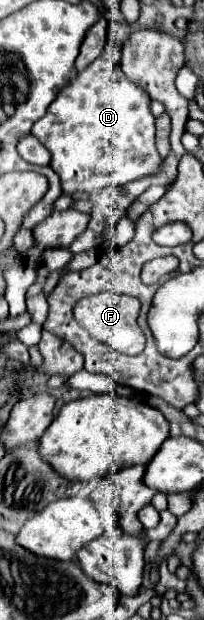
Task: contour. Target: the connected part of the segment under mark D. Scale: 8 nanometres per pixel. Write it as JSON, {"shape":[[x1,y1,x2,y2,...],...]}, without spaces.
{"shape":[[103,57,95,59,59,91,47,115,33,125,31,135,51,153,51,169,59,175,63,193,91,193,159,171,161,157,155,149,155,117,149,105,151,97,131,83,119,65]]}

